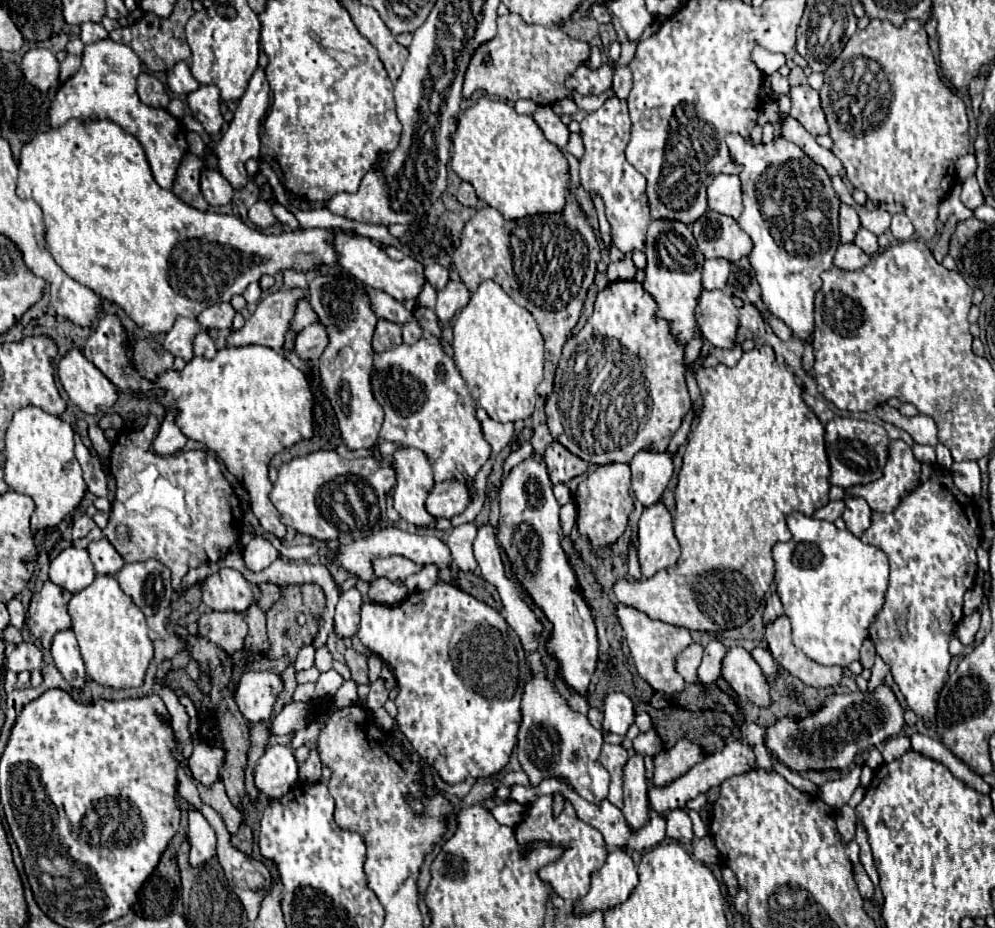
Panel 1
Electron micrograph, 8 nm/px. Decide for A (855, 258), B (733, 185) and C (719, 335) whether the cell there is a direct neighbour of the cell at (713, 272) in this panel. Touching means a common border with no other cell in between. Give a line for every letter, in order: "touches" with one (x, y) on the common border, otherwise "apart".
A: apart
B: apart
C: touches (713, 289)

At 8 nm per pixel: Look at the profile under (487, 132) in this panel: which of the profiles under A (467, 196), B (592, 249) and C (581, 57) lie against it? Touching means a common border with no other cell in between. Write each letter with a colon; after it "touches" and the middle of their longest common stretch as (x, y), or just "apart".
A: touches (474, 189)
B: touches (523, 216)
C: touches (499, 99)

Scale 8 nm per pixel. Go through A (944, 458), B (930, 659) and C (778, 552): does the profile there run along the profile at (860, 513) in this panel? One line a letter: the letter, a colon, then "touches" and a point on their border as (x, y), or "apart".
A: apart
B: touches (869, 526)
C: touches (852, 533)

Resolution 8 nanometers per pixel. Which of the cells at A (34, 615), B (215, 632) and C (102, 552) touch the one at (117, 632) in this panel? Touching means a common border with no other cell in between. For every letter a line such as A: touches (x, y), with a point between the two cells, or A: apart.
A: touches (68, 611)
B: apart
C: touches (105, 574)

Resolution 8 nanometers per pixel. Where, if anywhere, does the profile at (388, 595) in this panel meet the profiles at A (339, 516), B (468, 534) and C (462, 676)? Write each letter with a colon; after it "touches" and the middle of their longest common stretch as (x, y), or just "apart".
A: apart
B: apart
C: touches (389, 606)

